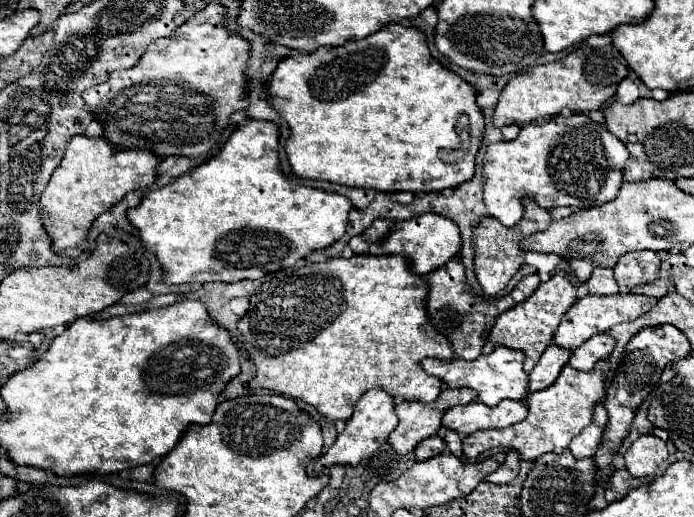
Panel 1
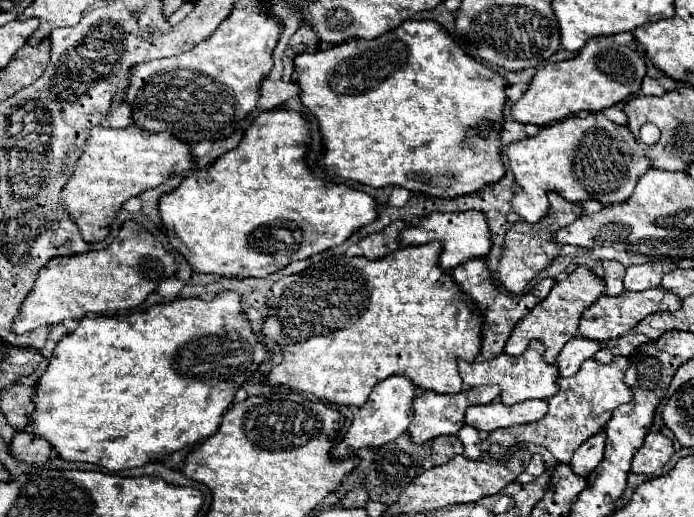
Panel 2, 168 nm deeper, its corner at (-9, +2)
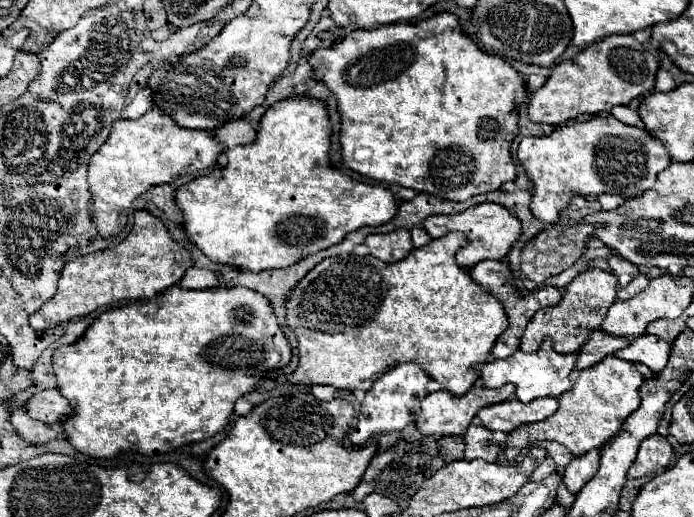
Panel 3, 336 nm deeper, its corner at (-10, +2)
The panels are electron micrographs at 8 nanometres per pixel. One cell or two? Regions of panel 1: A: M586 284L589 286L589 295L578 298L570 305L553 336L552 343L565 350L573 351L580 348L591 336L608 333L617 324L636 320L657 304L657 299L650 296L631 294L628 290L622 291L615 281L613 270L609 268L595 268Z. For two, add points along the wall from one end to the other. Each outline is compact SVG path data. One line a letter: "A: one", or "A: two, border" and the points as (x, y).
A: two, border (622, 291), (613, 294), (589, 295)

